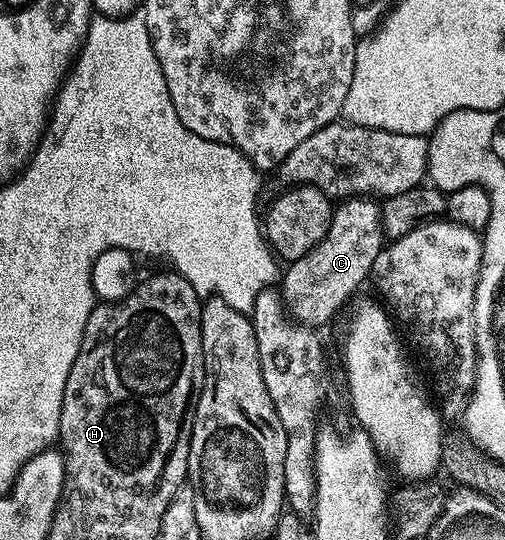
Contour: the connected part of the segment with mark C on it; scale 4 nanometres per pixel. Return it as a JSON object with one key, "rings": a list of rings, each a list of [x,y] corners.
{"rings":[[[370,198],[340,201],[334,207],[329,232],[325,232],[317,248],[282,271],[281,301],[292,322],[320,328],[366,278],[368,281],[372,277],[373,264],[385,245],[380,209],[380,203]]]}

